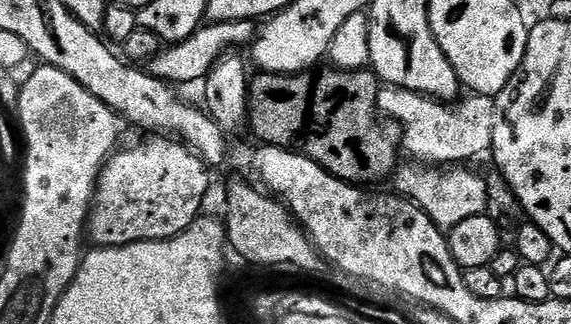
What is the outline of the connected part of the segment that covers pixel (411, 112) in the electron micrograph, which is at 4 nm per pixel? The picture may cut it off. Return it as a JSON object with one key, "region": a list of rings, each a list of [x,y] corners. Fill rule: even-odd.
{"region":[[[384,88],[380,91],[380,112],[387,114],[394,121],[399,122],[404,130],[403,149],[413,154],[415,161],[420,164],[468,164],[471,158],[479,154],[487,155],[492,149],[494,140],[494,120],[496,119],[496,103],[488,96],[468,96],[463,100],[456,100],[449,104],[439,98],[430,98],[426,94]]]}

